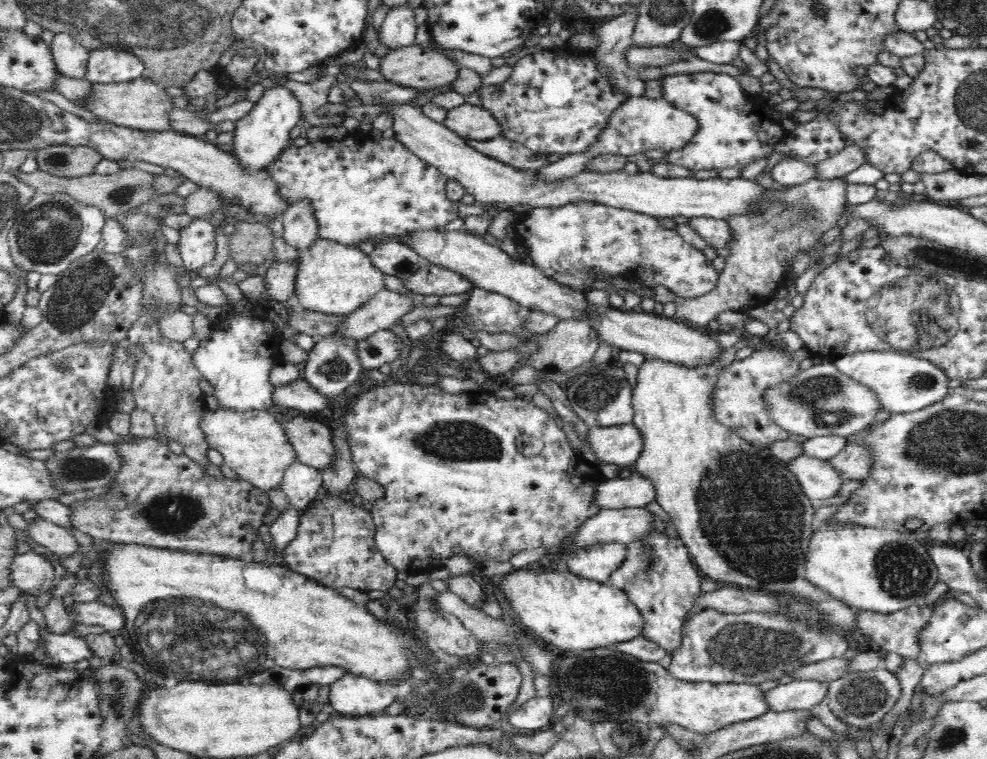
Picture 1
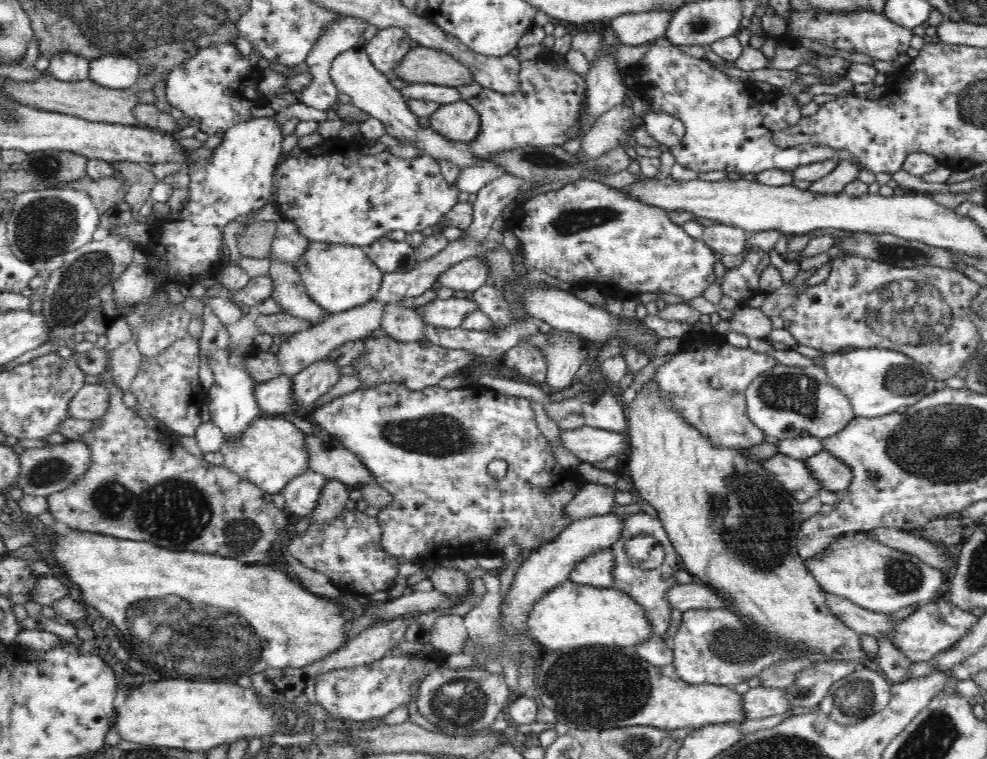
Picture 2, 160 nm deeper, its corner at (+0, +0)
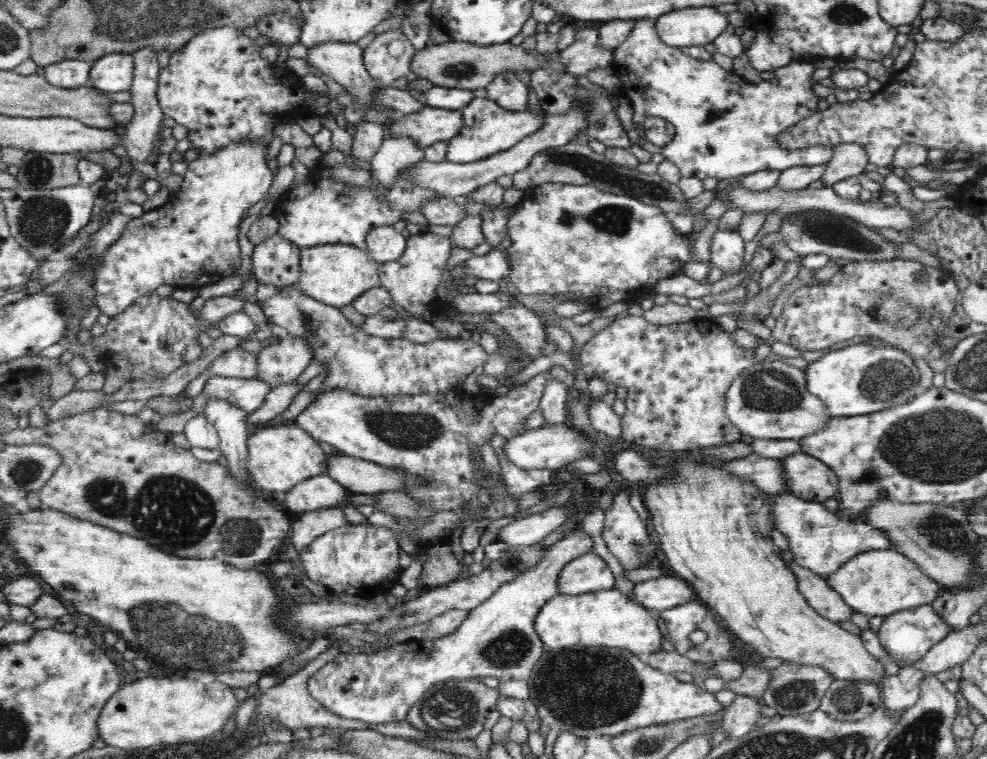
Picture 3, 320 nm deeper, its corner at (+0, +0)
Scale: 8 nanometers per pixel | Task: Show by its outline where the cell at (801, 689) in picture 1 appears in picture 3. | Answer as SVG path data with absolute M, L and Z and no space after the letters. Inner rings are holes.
M738 694L732 704L726 708L720 730L726 732L727 740L742 738L755 728L756 721L760 717L760 702L752 696Z

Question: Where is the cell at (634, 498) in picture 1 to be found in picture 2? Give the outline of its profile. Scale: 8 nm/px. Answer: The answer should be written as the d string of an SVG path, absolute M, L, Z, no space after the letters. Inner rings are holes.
M586 482L582 490L564 507L564 514L569 520L602 516L610 513L615 503L615 490L602 484Z

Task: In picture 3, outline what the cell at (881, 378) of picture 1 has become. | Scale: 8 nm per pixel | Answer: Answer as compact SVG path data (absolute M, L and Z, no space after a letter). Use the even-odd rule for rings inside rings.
M869 342L828 352L820 360L810 362L804 373L808 391L826 405L830 417L880 412L906 404L924 392L919 384L920 371L910 354L900 349L877 348Z

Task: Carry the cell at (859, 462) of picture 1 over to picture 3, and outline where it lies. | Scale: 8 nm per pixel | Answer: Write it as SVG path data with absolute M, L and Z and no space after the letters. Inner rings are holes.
M802 451L786 455L779 461L790 495L814 503L824 503L829 497L837 497L840 480L822 461Z

